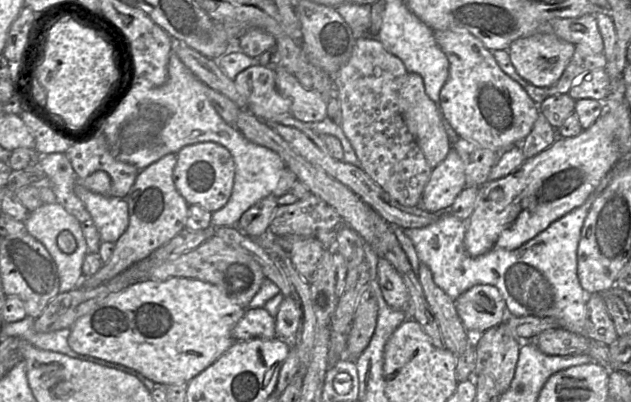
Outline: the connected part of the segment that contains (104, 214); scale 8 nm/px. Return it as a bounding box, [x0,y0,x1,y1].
[75,183,129,243]

